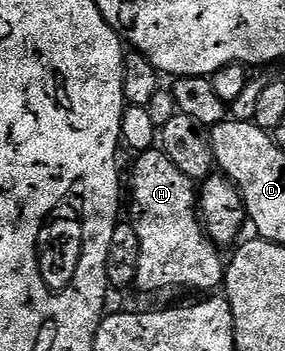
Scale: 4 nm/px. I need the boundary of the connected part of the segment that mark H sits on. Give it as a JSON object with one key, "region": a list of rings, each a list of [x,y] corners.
{"region":[[[151,149],[141,152],[137,156],[138,159],[134,163],[134,200],[129,200],[128,211],[134,214],[134,231],[138,234],[138,272],[135,273],[134,279],[138,282],[138,287],[142,291],[202,291],[198,293],[214,293],[214,291],[223,286],[224,283],[224,255],[216,246],[213,239],[204,237],[204,223],[200,218],[199,196],[196,194],[195,180],[188,178],[184,173],[180,173],[180,169],[176,169],[176,165],[167,157],[165,151],[161,149]]]}

